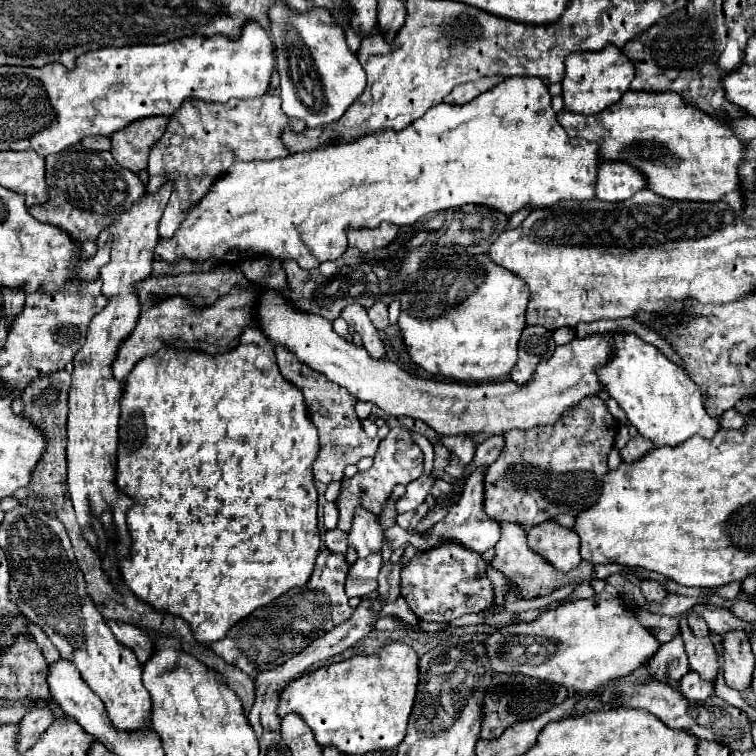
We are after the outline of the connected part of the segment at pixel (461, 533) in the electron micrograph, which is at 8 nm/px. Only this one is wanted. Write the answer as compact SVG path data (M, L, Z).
M473 469L473 473L469 475L469 481L465 481L461 501L459 501L457 505L451 505L447 517L445 517L443 521L439 521L439 523L431 529L431 537L429 537L429 539L423 539L421 534L409 534L405 529L395 523L385 532L385 538L389 546L393 550L396 550L404 544L404 542L409 541L409 543L415 545L417 549L427 551L427 549L439 545L441 541L453 539L453 541L457 541L457 543L461 543L461 545L465 545L465 547L469 547L469 549L473 549L473 551L477 551L477 553L485 553L487 549L491 549L491 547L499 541L499 537L501 537L501 523L499 523L497 519L489 517L489 515L485 513L485 509L483 509L483 503L485 503L483 491L485 491L485 487L481 485L481 477L485 477L485 469Z

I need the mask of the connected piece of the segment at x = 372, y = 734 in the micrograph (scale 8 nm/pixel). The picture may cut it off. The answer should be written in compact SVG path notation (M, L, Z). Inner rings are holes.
M391 641L381 647L375 655L355 655L351 659L319 667L315 671L303 673L299 679L291 681L283 691L277 707L277 715L297 713L313 731L321 747L333 745L347 755L365 755L377 749L395 749L405 739L405 729L415 703L419 685L419 655L413 647L401 641Z

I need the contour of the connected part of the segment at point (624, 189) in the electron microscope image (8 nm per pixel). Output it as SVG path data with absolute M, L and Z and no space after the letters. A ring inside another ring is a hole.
M605 161L599 167L597 199L601 201L625 201L645 187L645 177L633 165L625 165L625 161Z

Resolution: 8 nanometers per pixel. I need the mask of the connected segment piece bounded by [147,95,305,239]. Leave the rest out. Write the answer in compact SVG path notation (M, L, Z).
M263 95L257 99L245 99L245 101L227 101L227 103L217 103L217 105L207 103L207 101L187 99L185 105L181 105L181 109L177 109L177 113L173 113L173 117L169 117L169 125L167 125L161 141L157 141L157 145L153 145L151 155L149 155L147 191L155 193L167 179L175 181L171 199L165 207L161 223L159 223L159 235L165 239L173 237L175 229L179 227L179 223L183 219L183 211L189 209L191 205L195 205L207 193L209 185L219 175L223 175L235 161L257 161L257 159L267 161L267 159L277 159L277 157L289 155L289 151L285 149L285 145L279 139L283 129L303 131L305 123L293 121L293 117L285 117L285 113L281 109L281 97L277 97L277 95Z

